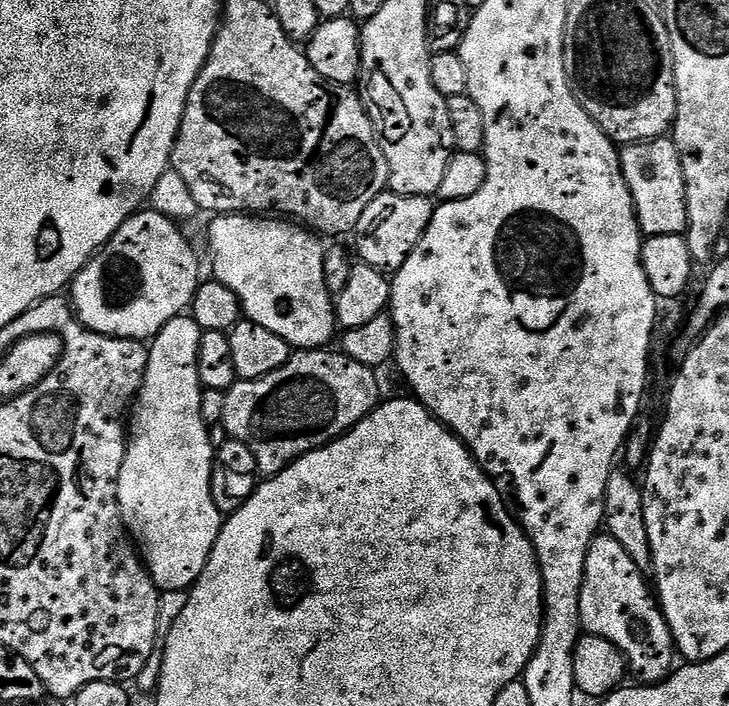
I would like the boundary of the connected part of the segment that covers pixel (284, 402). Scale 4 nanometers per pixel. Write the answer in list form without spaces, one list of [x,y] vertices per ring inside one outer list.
[[[339,350],[297,351],[274,374],[266,374],[257,380],[237,380],[226,393],[226,410],[222,421],[231,439],[244,443],[257,460],[261,477],[276,476],[300,456],[310,454],[326,446],[339,436],[347,434],[358,422],[362,422],[381,403],[377,373],[371,368],[354,362]]]

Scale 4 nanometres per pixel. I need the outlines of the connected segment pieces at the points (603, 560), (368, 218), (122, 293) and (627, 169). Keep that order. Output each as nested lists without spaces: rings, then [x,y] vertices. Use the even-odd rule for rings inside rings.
[[[597,534],[586,554],[580,627],[587,635],[602,638],[624,653],[631,675],[633,672],[641,676],[645,685],[658,684],[673,671],[672,659],[677,659],[678,653],[672,643],[672,631],[654,599],[649,577],[630,559],[625,548],[607,534]]]
[[[385,190],[358,218],[354,233],[356,252],[359,263],[368,264],[374,270],[385,274],[395,274],[398,269],[414,254],[414,246],[426,234],[437,205],[431,196],[403,196],[391,190]]]
[[[141,210],[130,217],[72,280],[70,303],[76,319],[103,336],[148,342],[160,333],[166,322],[187,313],[194,294],[202,283],[202,275],[200,276],[200,260],[196,257],[191,242],[180,233],[180,228],[177,221],[151,210]]]
[[[671,138],[642,140],[638,144],[625,144],[619,149],[620,169],[630,186],[636,220],[645,237],[687,233],[686,182],[682,174],[682,162]]]

